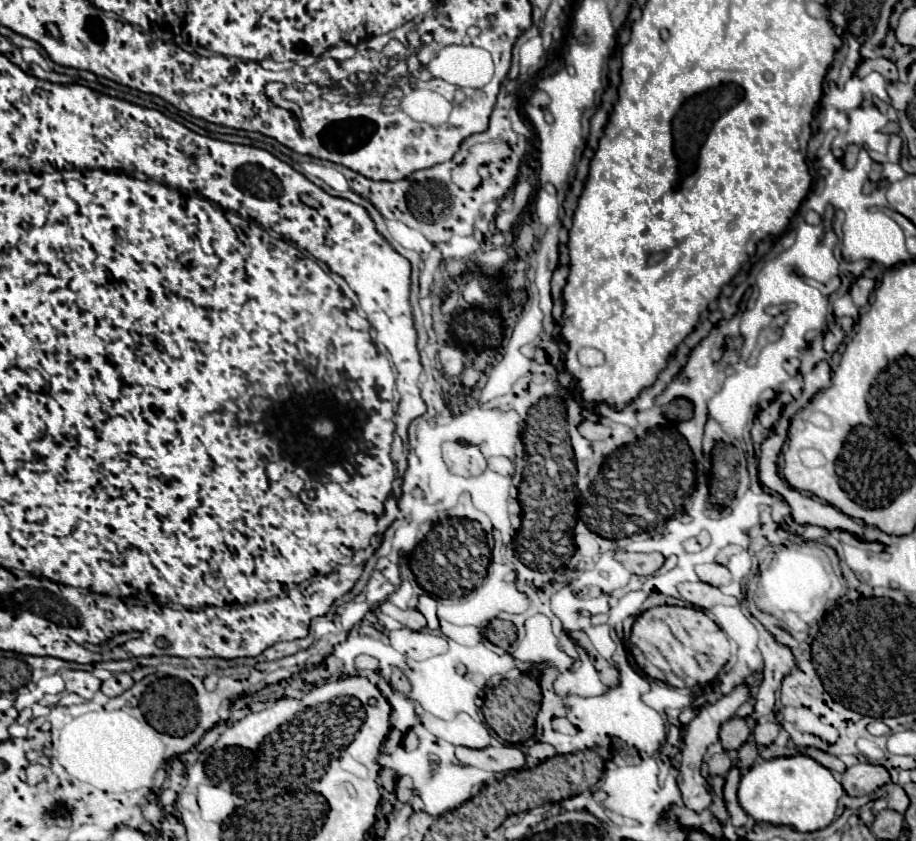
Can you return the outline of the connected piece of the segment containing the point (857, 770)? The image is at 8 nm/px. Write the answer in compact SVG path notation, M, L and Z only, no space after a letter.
M856 763L842 773L842 787L848 795L868 797L878 787L890 783L890 773L882 765L874 763Z

